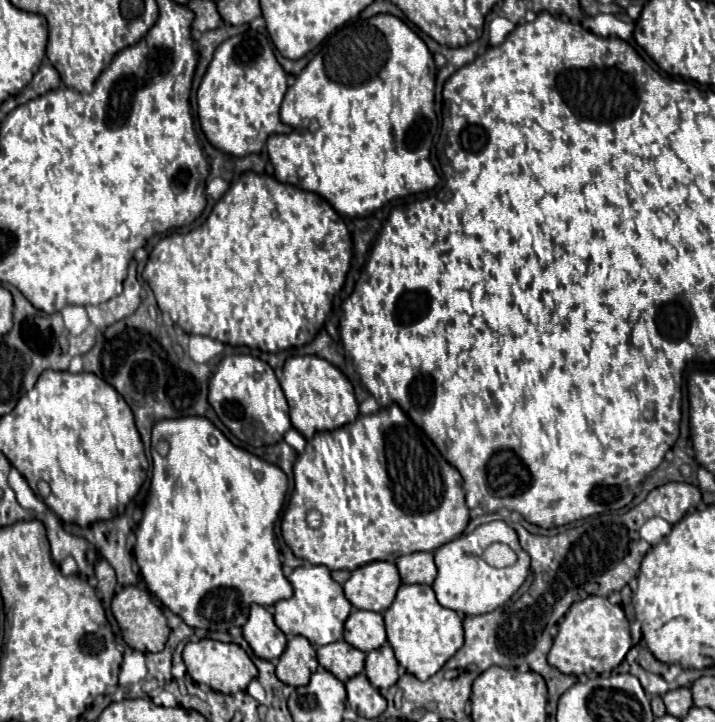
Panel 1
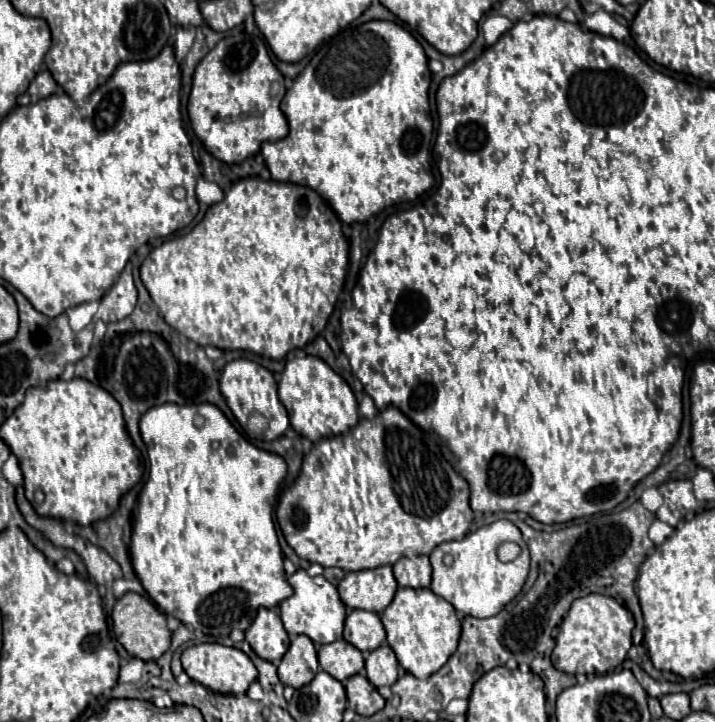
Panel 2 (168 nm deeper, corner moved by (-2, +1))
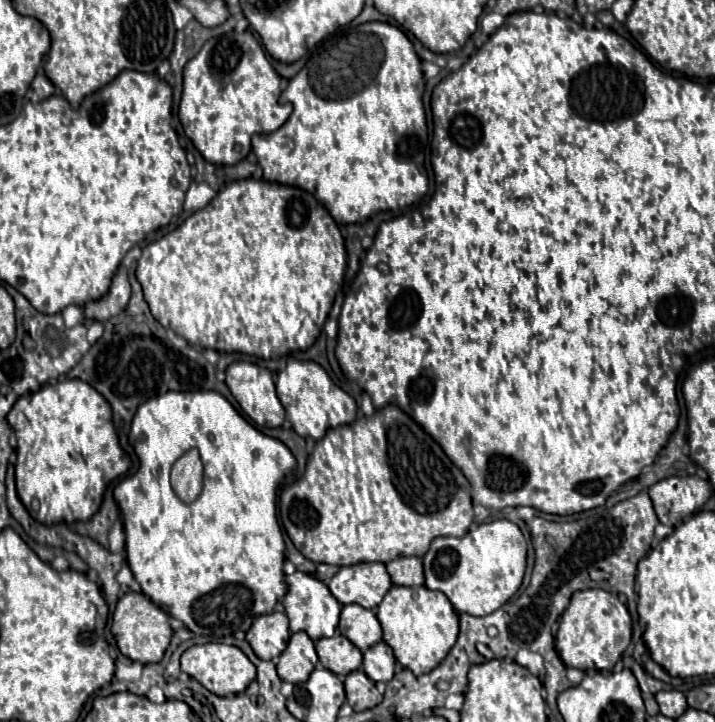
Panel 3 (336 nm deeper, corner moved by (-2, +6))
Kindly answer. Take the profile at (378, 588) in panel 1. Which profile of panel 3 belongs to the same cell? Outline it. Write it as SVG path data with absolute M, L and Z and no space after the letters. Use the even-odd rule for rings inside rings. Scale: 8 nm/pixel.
M382 562L340 568L328 584L330 592L340 604L360 604L368 610L376 608L382 602L390 586L390 574Z

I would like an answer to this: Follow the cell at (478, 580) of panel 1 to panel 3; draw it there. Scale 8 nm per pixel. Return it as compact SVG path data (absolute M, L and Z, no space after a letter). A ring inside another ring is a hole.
M502 518L480 524L460 538L434 538L422 560L426 588L444 592L456 612L488 616L518 592L526 570L526 540L514 522Z

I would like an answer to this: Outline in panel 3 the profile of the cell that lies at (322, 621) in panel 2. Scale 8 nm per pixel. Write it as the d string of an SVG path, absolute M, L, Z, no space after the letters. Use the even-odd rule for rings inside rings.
M294 572L292 576L286 576L286 584L288 584L288 592L282 600L286 616L290 620L290 630L292 632L308 632L308 636L312 640L320 640L324 636L334 636L336 626L338 626L338 618L340 618L340 602L330 594L328 586L314 578L312 574L306 572Z

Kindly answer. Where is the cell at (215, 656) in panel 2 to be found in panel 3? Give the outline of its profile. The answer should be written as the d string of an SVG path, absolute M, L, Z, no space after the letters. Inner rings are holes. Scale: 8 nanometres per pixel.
M210 642L210 644L202 644L202 646L190 646L182 654L180 662L182 662L182 670L186 674L196 678L204 688L208 688L210 692L214 692L218 696L244 692L246 686L256 678L256 666L246 658L246 654L242 650L238 650L236 646L228 646L228 644Z

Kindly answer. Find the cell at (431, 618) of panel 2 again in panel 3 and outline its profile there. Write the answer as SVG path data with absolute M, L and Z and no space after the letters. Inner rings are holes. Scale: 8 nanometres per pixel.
M392 586L378 604L384 642L394 650L396 660L416 676L434 670L450 652L458 638L458 614L450 600L426 586Z

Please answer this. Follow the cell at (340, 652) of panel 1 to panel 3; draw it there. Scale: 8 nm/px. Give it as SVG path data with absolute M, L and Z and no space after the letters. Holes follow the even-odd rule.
M334 634L332 638L320 638L316 642L316 652L324 668L332 670L340 678L362 666L362 652L342 634Z

